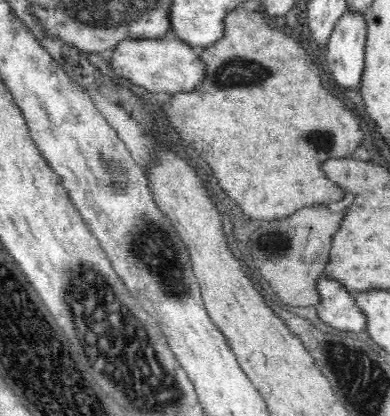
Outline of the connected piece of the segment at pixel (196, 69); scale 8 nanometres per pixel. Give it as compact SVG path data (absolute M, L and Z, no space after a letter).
M167 35L162 39L136 39L124 40L117 43L116 53L114 53L114 61L112 67L116 69L118 75L130 79L132 83L145 87L149 92L161 93L188 93L190 89L196 89L196 81L200 81L200 77L204 77L204 62L202 62L199 48L193 48L190 44L184 43L184 40L177 39L175 35Z

